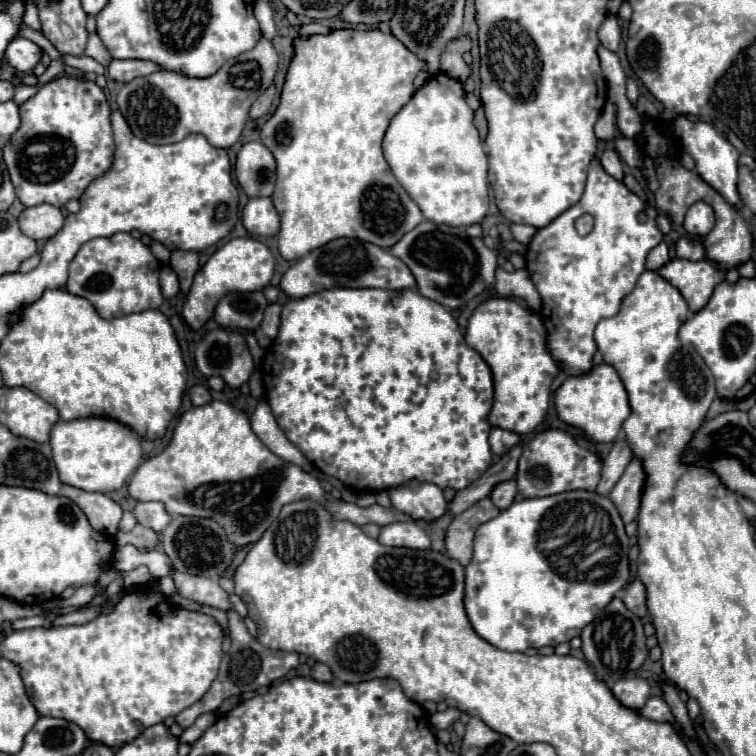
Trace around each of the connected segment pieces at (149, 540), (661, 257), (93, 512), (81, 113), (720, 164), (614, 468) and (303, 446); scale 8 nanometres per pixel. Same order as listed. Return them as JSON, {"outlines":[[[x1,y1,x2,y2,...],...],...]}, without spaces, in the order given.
{"outlines":[[[139,523,133,527,133,531,129,531,129,533,117,533,115,535,115,543,117,545,131,543,137,549,153,549,157,545,157,541,159,541,159,533,147,529,143,525,139,525]],[[659,243,657,247,653,247,647,255,647,261,645,261,645,269,647,271,657,271,661,265,665,265,669,261,669,249,665,243]],[[63,485,61,495,71,499,73,503,77,503,81,507,81,511,87,515,91,527,95,527,95,531,99,531,103,535,117,533,117,525,121,521,123,511,105,493,97,493,97,491,91,493,91,491,71,487,71,485]],[[57,77,41,85,35,97,21,103,19,115,19,131,15,131,15,135,11,135,11,139,7,141,7,147,3,147,3,157,17,197,25,207,35,207,41,203,63,207,67,201,79,199,79,195,83,195,91,179,99,179,99,175,105,175,111,169,111,159,115,159,111,107,107,103,103,89,95,81]],[[687,115,675,117,675,137,677,137,679,145,695,159,697,171,703,177,703,181,707,181,715,191,719,191,733,207,741,209,741,199,737,195,737,159,739,159,739,153,735,151,735,147,727,139,717,135,717,131,709,123,691,119]],[[625,439,615,441,611,453,605,457,603,461,603,473,601,473,601,481,597,485,597,493,599,495,609,495,609,491,613,489,613,485,619,481,619,477,623,475,625,467,629,465,629,461,633,459,633,453,627,445]],[[335,287,335,289,315,293,315,295,307,295,303,299,289,299,283,305,279,333,265,353,261,371,263,371,265,391,267,391,267,403,275,415,277,425,283,429,285,437,295,447,299,447,303,451,303,455,321,473,343,481,349,489,353,489,357,493,361,493,361,491,373,493,373,491,391,489,409,479,429,481,441,489,445,489,445,487,465,489,467,485,477,481,483,475,483,471,491,465,493,455,491,455,491,449,487,443,487,437,491,431,487,413,491,411,491,403,493,403,491,369,481,359,481,355,465,343,453,315,443,305,439,305,427,297,421,297,415,289,387,291,387,289]]]}

